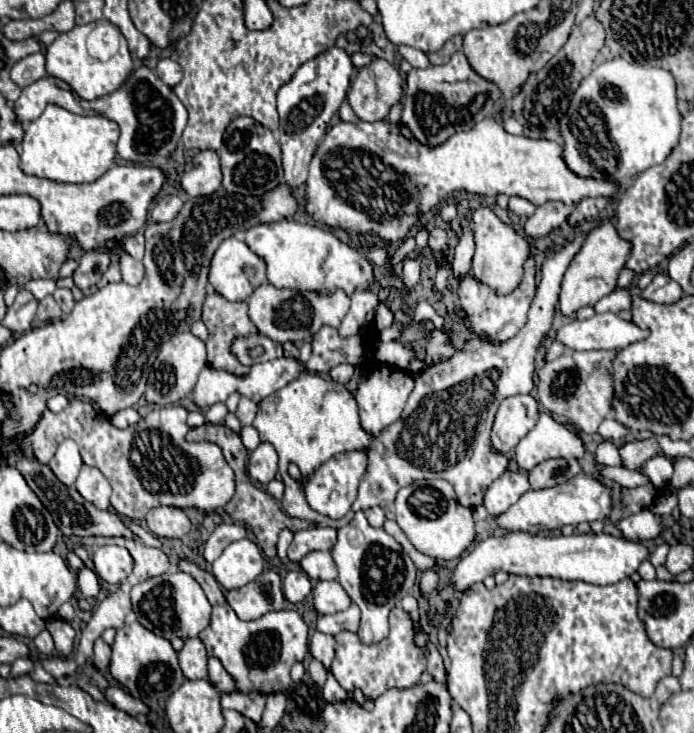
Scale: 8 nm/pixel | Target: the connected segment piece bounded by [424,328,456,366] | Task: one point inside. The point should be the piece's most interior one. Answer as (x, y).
(438, 348)

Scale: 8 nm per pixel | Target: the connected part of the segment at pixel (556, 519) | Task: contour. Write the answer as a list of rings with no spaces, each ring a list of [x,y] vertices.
[[[578,474],[568,482],[544,490],[528,490],[508,512],[500,514],[496,522],[506,530],[524,530],[530,534],[558,530],[562,526],[578,526],[580,522],[594,522],[604,520],[612,512],[612,490],[598,482],[590,474]]]

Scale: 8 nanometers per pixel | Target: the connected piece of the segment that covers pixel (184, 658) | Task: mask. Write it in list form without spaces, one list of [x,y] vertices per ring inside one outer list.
[[[188,638],[184,642],[184,648],[178,652],[180,668],[184,672],[184,678],[188,680],[202,680],[208,676],[206,672],[206,648],[198,638]]]

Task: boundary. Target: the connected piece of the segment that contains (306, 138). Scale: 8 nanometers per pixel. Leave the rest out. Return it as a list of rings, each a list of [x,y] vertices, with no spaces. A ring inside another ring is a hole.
[[[328,48],[318,54],[314,60],[302,64],[292,80],[280,88],[278,92],[278,114],[280,114],[280,146],[282,146],[282,162],[286,172],[286,186],[294,192],[298,190],[308,176],[310,158],[322,140],[332,116],[338,112],[338,106],[346,98],[346,90],[350,86],[350,76],[354,72],[354,64],[346,50]]]

